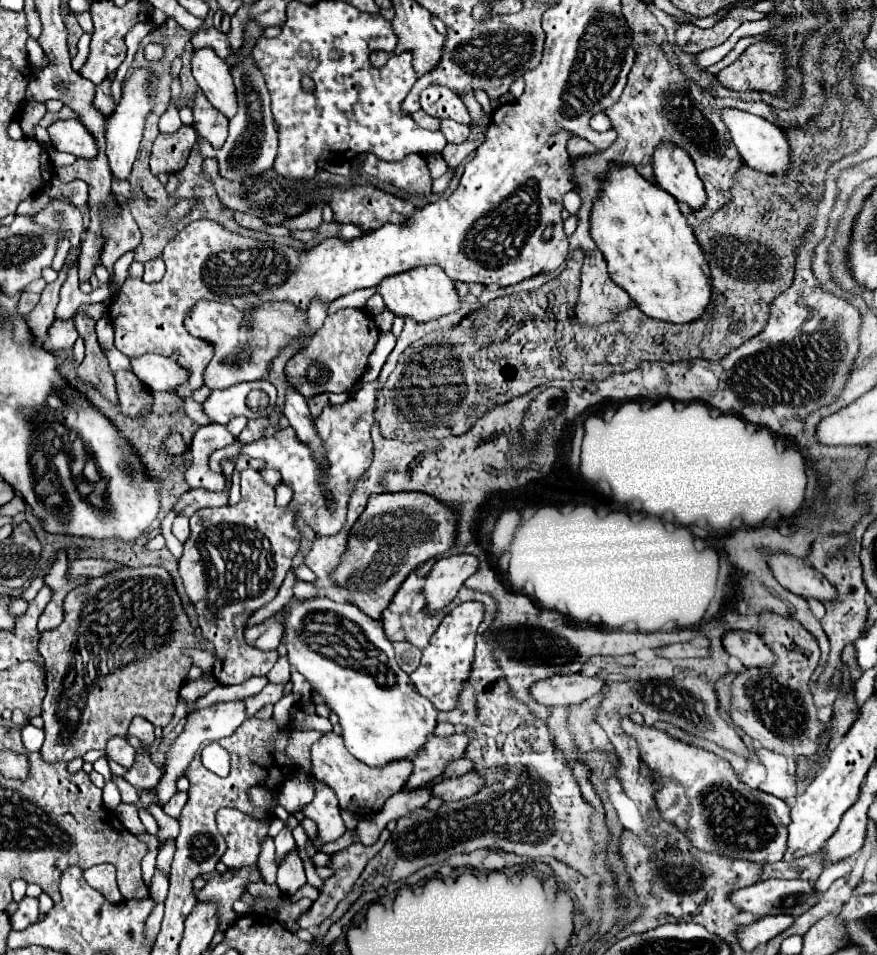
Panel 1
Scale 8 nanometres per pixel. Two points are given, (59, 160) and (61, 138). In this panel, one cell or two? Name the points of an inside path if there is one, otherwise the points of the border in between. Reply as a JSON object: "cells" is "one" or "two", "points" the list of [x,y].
{"cells":"two","points":[[51,148],[61,150],[62,152],[69,152],[70,154],[74,154],[74,156],[77,157]]}

